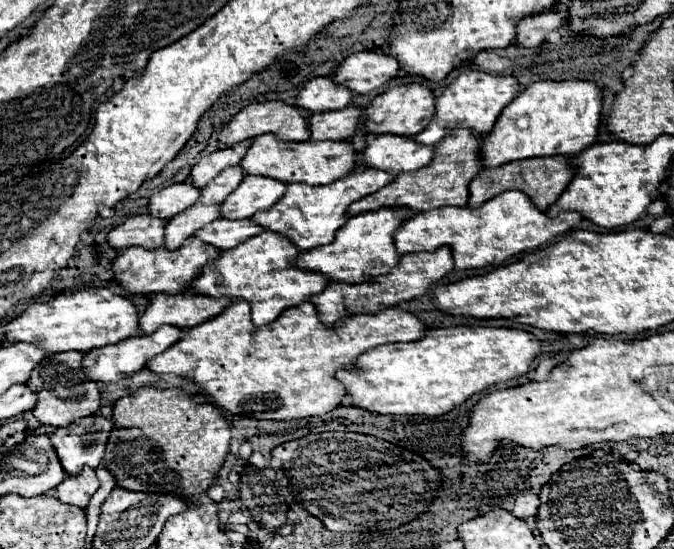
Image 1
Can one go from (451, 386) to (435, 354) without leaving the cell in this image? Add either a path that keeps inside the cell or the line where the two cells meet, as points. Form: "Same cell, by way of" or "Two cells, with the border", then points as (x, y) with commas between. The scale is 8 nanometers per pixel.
Same cell, by way of (454, 387)

